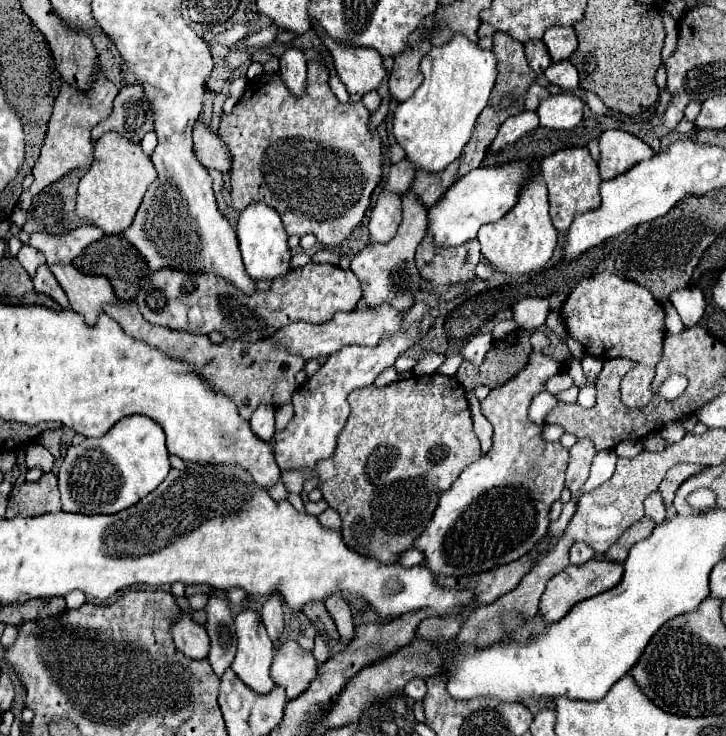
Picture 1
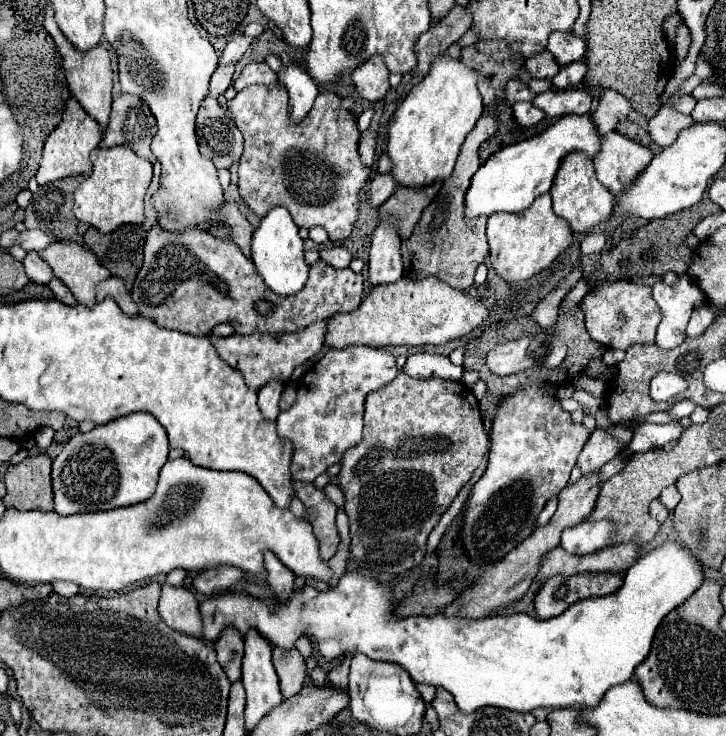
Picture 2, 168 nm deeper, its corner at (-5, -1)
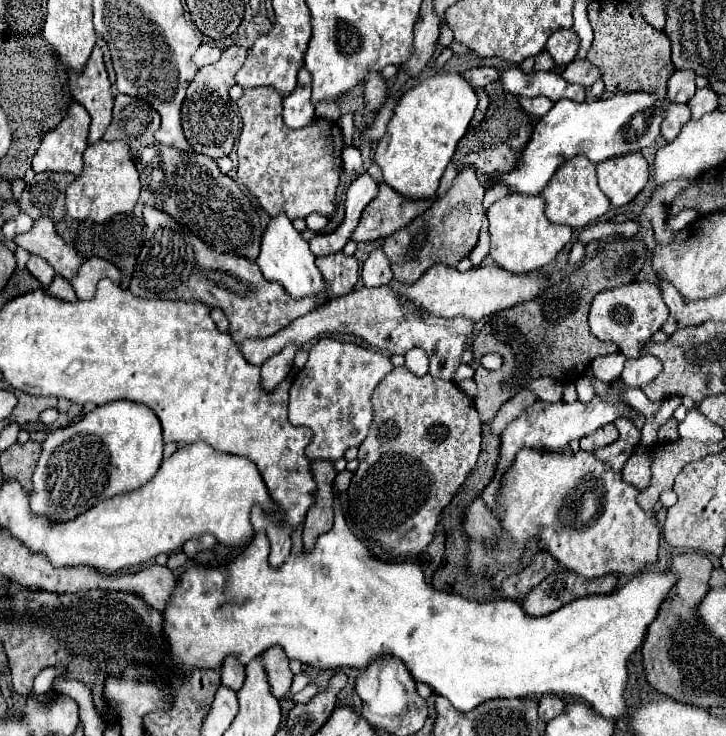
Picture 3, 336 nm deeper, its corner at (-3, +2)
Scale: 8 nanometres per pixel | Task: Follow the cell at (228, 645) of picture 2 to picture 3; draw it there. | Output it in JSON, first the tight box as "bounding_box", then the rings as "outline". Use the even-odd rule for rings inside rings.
{"bounding_box":[221,657,245,691],"outline":[[[227,657],[221,665],[221,683],[233,691],[239,691],[245,681],[245,667],[235,657]]]}

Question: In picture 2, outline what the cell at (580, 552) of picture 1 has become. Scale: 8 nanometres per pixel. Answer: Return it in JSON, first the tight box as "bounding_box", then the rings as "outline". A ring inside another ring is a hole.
{"bounding_box":[561,520,613,554],"outline":[[[583,520],[577,526],[565,528],[561,534],[561,548],[569,554],[593,554],[597,550],[603,550],[611,546],[613,536],[613,524],[611,520]]]}

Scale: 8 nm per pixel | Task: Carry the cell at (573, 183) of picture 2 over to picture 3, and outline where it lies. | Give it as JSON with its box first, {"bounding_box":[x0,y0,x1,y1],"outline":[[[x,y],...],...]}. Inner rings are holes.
{"bounding_box":[541,155,611,229],"outline":[[[577,155],[569,161],[565,161],[563,167],[559,167],[555,171],[555,175],[551,177],[551,181],[547,183],[547,187],[543,189],[541,195],[547,201],[545,213],[547,213],[549,221],[561,223],[561,225],[567,223],[573,229],[581,229],[581,227],[589,227],[589,225],[597,223],[597,219],[601,219],[611,207],[611,201],[597,185],[595,165],[591,161],[587,161],[587,157],[583,157],[583,155]]]}

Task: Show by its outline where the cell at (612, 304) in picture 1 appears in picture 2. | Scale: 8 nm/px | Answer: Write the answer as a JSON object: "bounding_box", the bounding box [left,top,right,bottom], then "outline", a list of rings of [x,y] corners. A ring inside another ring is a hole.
{"bounding_box":[583,282,661,350],"outline":[[[635,282],[603,284],[585,296],[583,302],[587,332],[593,340],[607,348],[627,350],[633,344],[655,344],[655,330],[661,322],[661,308],[651,296],[651,288]]]}

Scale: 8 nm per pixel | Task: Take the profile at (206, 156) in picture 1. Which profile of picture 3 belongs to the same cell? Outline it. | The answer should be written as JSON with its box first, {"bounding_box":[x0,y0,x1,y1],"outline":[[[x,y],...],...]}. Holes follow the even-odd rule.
{"bounding_box":[183,45,247,159],"outline":[[[231,45],[225,49],[221,59],[213,65],[201,67],[187,89],[187,101],[183,101],[183,131],[195,153],[203,153],[211,159],[227,157],[239,135],[239,117],[229,103],[229,89],[235,85],[235,73],[245,63],[247,51],[243,47]]]}

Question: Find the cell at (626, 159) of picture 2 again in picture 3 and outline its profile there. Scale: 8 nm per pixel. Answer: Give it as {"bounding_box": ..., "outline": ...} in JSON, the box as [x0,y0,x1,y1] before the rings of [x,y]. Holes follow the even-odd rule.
{"bounding_box":[597,151,649,205],"outline":[[[641,151],[619,155],[597,163],[599,189],[609,197],[611,205],[627,205],[647,185],[649,165]]]}

